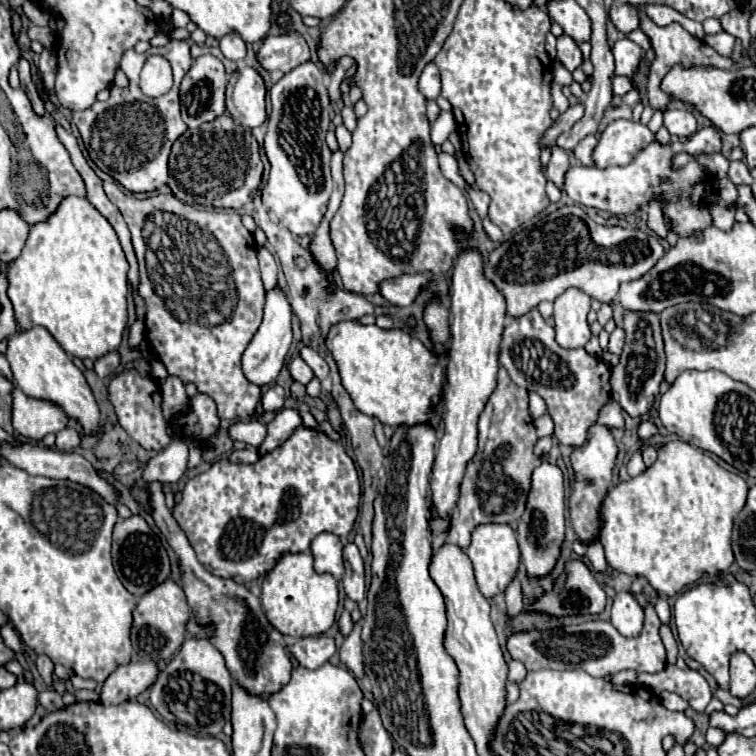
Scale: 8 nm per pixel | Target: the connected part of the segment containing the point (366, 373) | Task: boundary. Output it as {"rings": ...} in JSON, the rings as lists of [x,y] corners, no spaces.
{"rings":[[[342,321],[330,329],[326,347],[338,363],[342,385],[362,413],[394,429],[398,425],[412,427],[416,423],[432,423],[432,427],[438,429],[442,415],[438,411],[440,403],[434,403],[434,397],[442,397],[444,369],[438,357],[428,351],[420,339],[412,337],[406,329],[384,331],[378,325]]]}

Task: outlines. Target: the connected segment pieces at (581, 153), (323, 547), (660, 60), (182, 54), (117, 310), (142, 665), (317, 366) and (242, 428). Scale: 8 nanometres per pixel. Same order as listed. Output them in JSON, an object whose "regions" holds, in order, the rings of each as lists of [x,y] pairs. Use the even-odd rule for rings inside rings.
{"regions":[[[[588,135],[588,137],[584,137],[578,145],[576,145],[576,149],[574,149],[574,155],[576,155],[576,159],[582,163],[582,165],[588,165],[588,167],[594,167],[594,159],[592,159],[592,151],[594,151],[594,147],[596,147],[596,137],[594,135]]],[[[320,533],[312,541],[312,555],[314,555],[314,569],[318,573],[330,573],[336,581],[344,575],[344,561],[342,561],[342,541],[332,533]]],[[[640,11],[640,29],[648,35],[650,43],[652,43],[652,49],[656,51],[656,59],[650,67],[650,75],[648,75],[648,87],[646,87],[646,95],[648,95],[648,103],[654,107],[654,109],[660,109],[664,111],[666,103],[668,103],[668,97],[660,91],[660,81],[662,77],[672,69],[672,65],[680,63],[684,67],[692,67],[692,65],[704,65],[704,67],[718,67],[718,69],[732,69],[734,61],[730,57],[722,57],[720,53],[716,53],[710,45],[706,45],[704,41],[696,39],[694,35],[690,35],[680,23],[670,23],[666,27],[660,27],[656,25],[648,15],[646,11]]],[[[170,41],[168,45],[160,49],[150,49],[150,53],[164,55],[173,72],[173,86],[167,95],[158,99],[146,97],[138,87],[138,75],[140,69],[148,57],[148,53],[134,53],[126,51],[120,69],[128,77],[128,87],[116,87],[110,85],[110,99],[104,103],[94,103],[92,107],[84,111],[74,111],[72,121],[76,123],[84,145],[88,149],[90,159],[108,175],[112,175],[118,183],[122,183],[128,191],[134,193],[150,193],[164,185],[168,181],[168,155],[172,143],[186,131],[186,123],[180,117],[180,99],[178,99],[178,87],[182,77],[192,65],[190,47],[186,41]],[[140,101],[148,105],[138,105]]],[[[64,197],[58,209],[42,223],[30,227],[28,241],[22,255],[8,267],[8,297],[14,305],[16,321],[22,329],[42,325],[62,345],[62,349],[74,357],[98,359],[122,341],[128,325],[128,261],[120,247],[118,235],[106,217],[86,197]]],[[[152,659],[128,663],[118,667],[102,685],[100,703],[102,705],[118,705],[126,699],[138,697],[142,691],[146,691],[160,675],[158,663]]],[[[302,347],[302,349],[300,349],[300,357],[312,367],[314,375],[316,375],[320,381],[328,377],[328,365],[326,365],[326,361],[324,361],[312,347]]],[[[240,421],[230,427],[230,437],[234,441],[244,441],[254,447],[260,447],[260,443],[264,443],[264,435],[266,435],[266,425],[260,421],[248,421],[248,423]]]]}

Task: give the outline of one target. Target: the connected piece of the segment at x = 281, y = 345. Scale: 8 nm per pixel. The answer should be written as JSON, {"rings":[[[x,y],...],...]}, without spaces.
{"rings":[[[278,285],[270,291],[266,291],[264,321],[262,321],[258,333],[254,335],[254,339],[250,341],[248,349],[242,355],[242,369],[244,369],[244,375],[248,377],[248,381],[252,381],[260,387],[274,383],[284,365],[284,359],[290,351],[290,345],[292,345],[292,307],[286,297],[286,291]]]}

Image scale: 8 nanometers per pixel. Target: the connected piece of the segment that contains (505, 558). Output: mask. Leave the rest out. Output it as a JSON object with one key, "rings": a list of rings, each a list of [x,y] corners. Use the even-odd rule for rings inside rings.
{"rings":[[[486,523],[486,525],[476,527],[472,531],[472,543],[466,549],[466,555],[474,563],[476,583],[486,599],[490,599],[498,593],[504,593],[506,585],[512,581],[512,577],[520,565],[520,549],[516,543],[516,533],[512,531],[510,525],[500,525],[500,523]]]}

